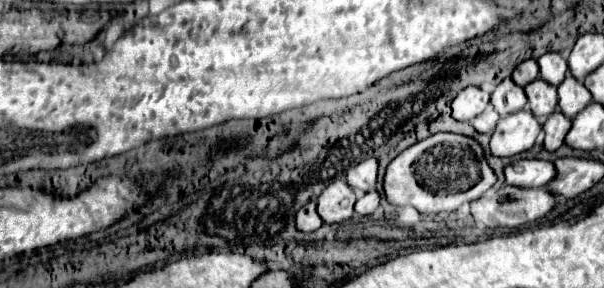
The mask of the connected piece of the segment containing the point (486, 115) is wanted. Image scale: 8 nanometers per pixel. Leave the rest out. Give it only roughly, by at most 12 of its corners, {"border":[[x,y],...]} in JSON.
{"border":[[489,106],[473,120],[477,132],[491,134],[499,120],[497,110]]}

